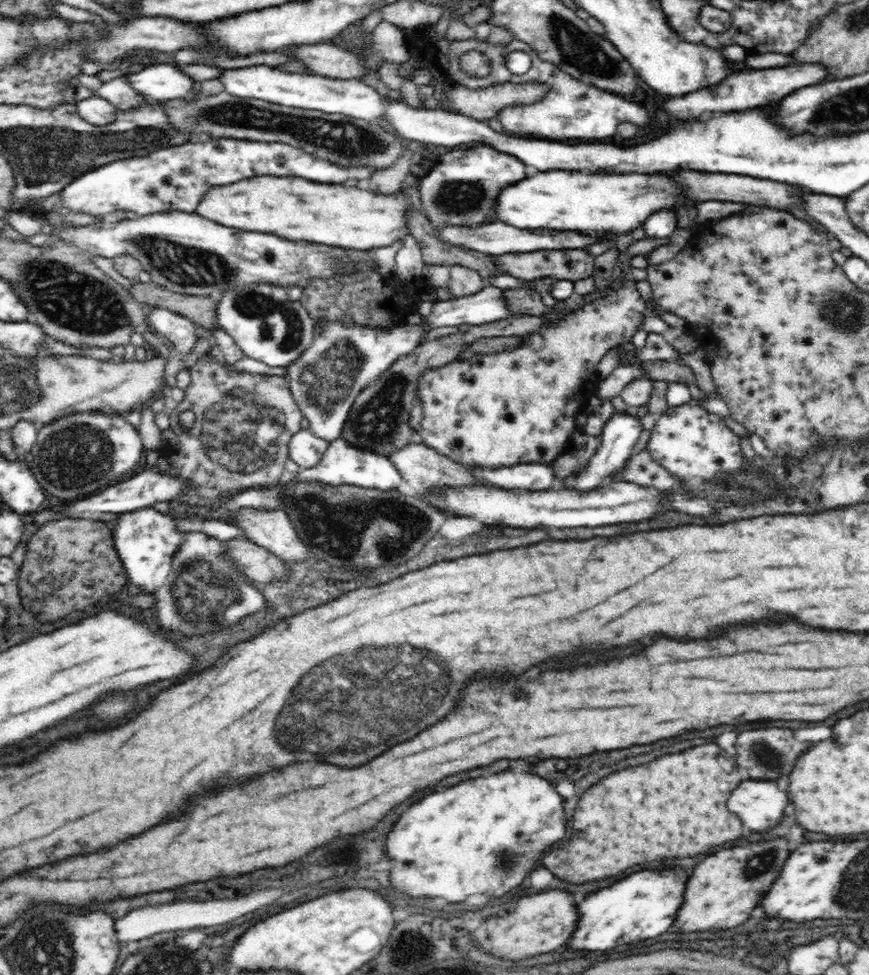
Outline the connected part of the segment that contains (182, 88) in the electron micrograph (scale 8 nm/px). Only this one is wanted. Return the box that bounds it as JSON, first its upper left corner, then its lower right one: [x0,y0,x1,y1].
[125,63,194,100]

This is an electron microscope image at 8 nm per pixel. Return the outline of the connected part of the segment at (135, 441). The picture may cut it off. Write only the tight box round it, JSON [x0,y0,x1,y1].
[30,410,144,501]

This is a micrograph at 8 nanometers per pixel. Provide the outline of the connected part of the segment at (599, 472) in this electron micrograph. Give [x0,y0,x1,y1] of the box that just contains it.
[557,412,643,492]

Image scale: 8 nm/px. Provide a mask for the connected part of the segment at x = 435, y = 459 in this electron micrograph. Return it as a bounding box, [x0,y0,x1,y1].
[388,441,491,497]

